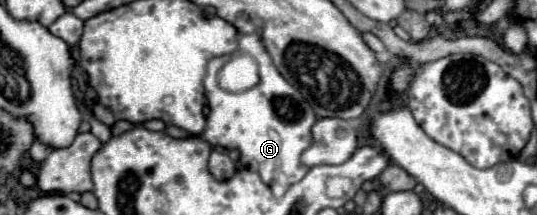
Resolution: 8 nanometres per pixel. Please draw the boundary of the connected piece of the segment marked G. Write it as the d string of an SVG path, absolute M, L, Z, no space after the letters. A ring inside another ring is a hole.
M256 29L254 33L248 33L248 35L244 35L244 37L240 37L240 41L238 41L238 51L236 51L234 55L230 55L230 57L220 57L220 59L212 59L212 61L210 61L210 65L208 65L208 77L204 79L204 87L206 87L206 99L208 99L210 113L208 113L208 123L206 123L206 131L202 133L202 137L204 137L208 143L212 143L212 146L214 147L222 146L226 147L226 149L238 149L238 151L240 151L240 165L242 165L242 167L246 167L246 169L252 169L252 171L260 173L262 181L264 181L264 183L272 189L272 193L274 193L276 197L282 197L282 195L284 195L284 191L286 191L292 183L300 181L300 179L308 173L308 167L300 161L300 155L302 155L302 151L304 151L304 149L308 149L308 147L312 145L312 125L318 121L318 119L316 119L316 113L314 113L314 109L308 105L308 101L302 97L302 93L300 93L296 87L292 87L288 81L284 81L284 77L280 75L280 71L274 67L274 63L272 63L270 55L268 55L268 51L266 51L266 47L264 47L264 43L262 43L262 31L260 31L260 29ZM238 53L246 53L246 55L250 55L250 57L258 63L260 83L258 83L258 85L254 85L252 89L242 91L242 93L228 93L228 91L224 91L224 89L218 85L218 75L216 75L216 71L220 71L220 67L222 67L224 63L228 63L228 61L230 61L234 55L238 55Z

